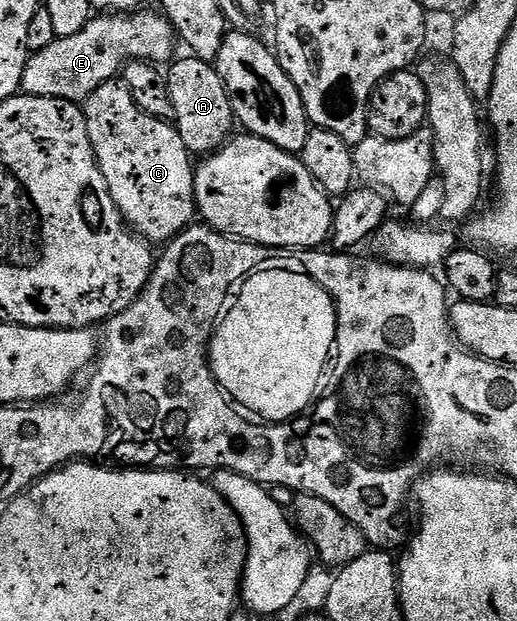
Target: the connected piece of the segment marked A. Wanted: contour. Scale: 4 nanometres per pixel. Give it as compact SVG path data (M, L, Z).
M176 59L170 65L172 68L166 69L169 98L173 98L175 111L173 123L181 134L181 142L185 142L188 152L210 154L227 143L237 121L231 109L229 94L214 67L205 60L186 59Z

